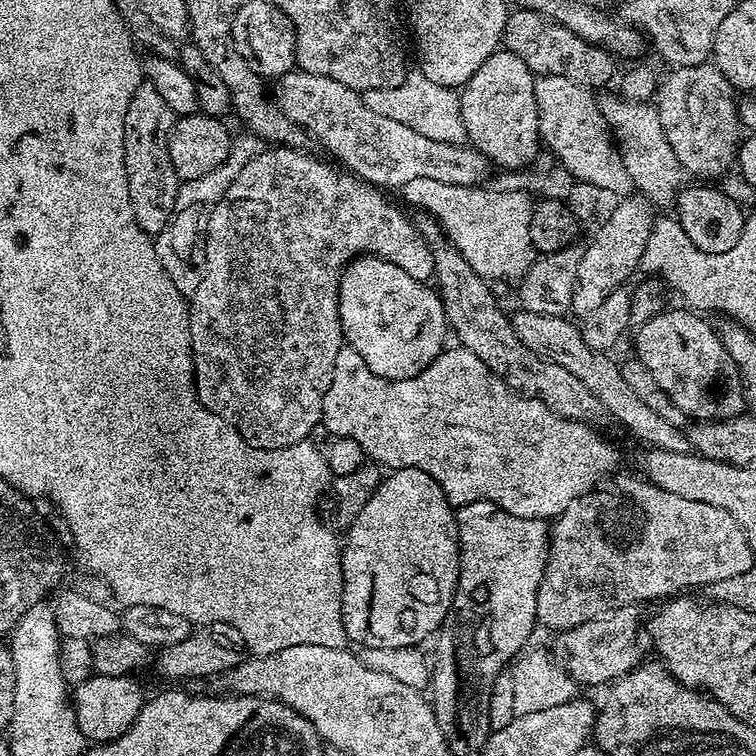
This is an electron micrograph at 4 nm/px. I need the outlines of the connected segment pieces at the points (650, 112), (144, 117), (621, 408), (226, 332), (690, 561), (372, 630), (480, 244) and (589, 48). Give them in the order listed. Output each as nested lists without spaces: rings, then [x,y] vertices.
[[[601,91],[596,96],[596,105],[608,124],[612,139],[620,149],[620,155],[624,157],[624,165],[630,173],[633,189],[657,205],[664,204],[668,196],[670,200],[680,192],[686,173],[674,154],[674,146],[666,142],[666,130],[662,130],[660,109],[652,102],[633,104],[631,100],[624,99],[623,95],[613,92]]]
[[[140,83],[134,90],[134,98],[130,98],[130,106],[126,110],[124,165],[134,218],[140,229],[153,238],[159,234],[162,226],[166,226],[166,222],[170,222],[170,214],[174,210],[174,202],[182,183],[170,162],[168,149],[168,135],[172,132],[173,123],[174,117],[170,106],[166,106],[166,98],[162,98],[162,94],[158,94],[152,84]]]
[[[523,310],[517,311],[517,316],[511,317],[510,323],[513,330],[518,334],[518,338],[530,349],[531,352],[537,352],[540,356],[545,356],[548,360],[553,360],[558,366],[566,366],[566,370],[570,370],[570,374],[574,374],[574,378],[578,378],[582,382],[582,386],[586,386],[586,390],[590,390],[590,394],[594,394],[594,398],[598,398],[601,409],[605,413],[608,412],[621,424],[622,427],[628,428],[628,432],[632,436],[637,436],[642,443],[648,444],[649,449],[665,448],[667,452],[687,452],[690,445],[688,437],[681,429],[676,428],[670,422],[666,422],[666,418],[662,418],[662,414],[658,414],[655,410],[650,410],[650,406],[646,406],[646,402],[642,402],[642,398],[638,398],[638,394],[634,394],[633,388],[622,378],[622,370],[617,361],[612,361],[611,355],[603,352],[596,352],[590,346],[586,346],[581,329],[571,324],[571,319],[562,316],[546,316],[544,314],[534,314]]]
[[[272,146],[252,157],[252,161],[240,171],[238,178],[230,182],[223,198],[216,203],[208,219],[206,246],[204,247],[204,273],[198,290],[188,300],[190,318],[190,346],[192,347],[192,369],[196,379],[196,397],[218,418],[226,421],[231,428],[236,428],[246,442],[255,448],[274,450],[289,448],[300,440],[307,440],[310,430],[322,420],[322,402],[326,390],[330,390],[330,378],[334,378],[334,361],[338,350],[345,347],[344,331],[338,314],[338,290],[344,267],[358,256],[377,256],[386,262],[394,262],[398,270],[406,270],[410,278],[425,282],[434,276],[434,258],[430,246],[416,229],[415,223],[396,204],[387,200],[385,193],[373,184],[367,184],[359,176],[353,176],[347,170],[341,170],[327,159],[315,160],[312,156],[296,148]]]
[[[651,482],[636,484],[633,488],[625,490],[621,496],[611,496],[608,492],[593,490],[579,496],[561,516],[556,517],[550,528],[550,543],[548,546],[548,565],[546,574],[538,588],[538,606],[536,607],[536,619],[541,625],[553,628],[553,633],[559,634],[570,628],[577,628],[591,620],[598,620],[601,616],[607,616],[617,612],[619,608],[639,605],[639,600],[658,600],[675,597],[677,594],[687,593],[688,588],[703,589],[714,582],[722,582],[728,578],[735,578],[738,574],[746,574],[754,566],[754,553],[750,550],[750,542],[742,530],[742,526],[724,508],[710,506],[710,502],[694,502],[690,498],[682,498],[678,494],[670,494],[666,490],[656,487]]]
[[[397,468],[389,471],[381,479],[378,490],[370,494],[370,502],[362,506],[362,510],[347,525],[348,541],[345,539],[342,544],[340,561],[342,562],[342,574],[344,575],[344,585],[342,586],[342,614],[344,615],[344,629],[349,641],[354,645],[365,644],[368,648],[415,648],[423,645],[423,640],[428,635],[439,633],[440,625],[448,617],[448,612],[452,609],[452,599],[456,593],[456,583],[460,577],[460,539],[456,533],[456,513],[453,505],[449,504],[442,486],[417,468]]]
[[[414,178],[404,185],[402,195],[420,208],[418,210],[435,217],[444,235],[484,279],[518,280],[537,259],[538,253],[529,235],[534,202],[525,192],[494,191],[486,186],[453,186],[434,178]]]
[[[520,6],[518,10],[509,11],[505,22],[503,47],[514,53],[536,76],[557,76],[570,78],[570,82],[578,82],[589,90],[604,90],[609,87],[612,75],[616,72],[617,57],[604,48],[586,42],[586,38],[578,38],[574,30],[566,30],[558,22],[529,8]]]

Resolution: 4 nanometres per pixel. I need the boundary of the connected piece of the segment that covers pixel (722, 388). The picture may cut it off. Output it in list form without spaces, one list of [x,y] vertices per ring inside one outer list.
[[[687,307],[661,310],[643,321],[636,332],[635,359],[641,360],[654,374],[658,386],[685,417],[696,422],[729,420],[745,415],[744,383],[740,367],[730,358],[717,329],[707,324],[703,315]]]

